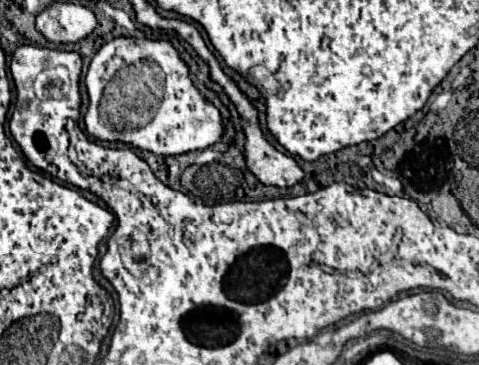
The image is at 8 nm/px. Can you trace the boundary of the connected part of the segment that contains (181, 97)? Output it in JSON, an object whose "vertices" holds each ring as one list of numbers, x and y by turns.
{"vertices":[[115,37,107,41,93,57,85,85,89,91,89,111,85,115,87,133,103,141,121,141,155,155,181,155,197,149,215,145,223,131,223,119,219,109,207,101,201,91,193,85,187,63,181,59,179,51,171,41,159,39,135,39,135,37]]}

